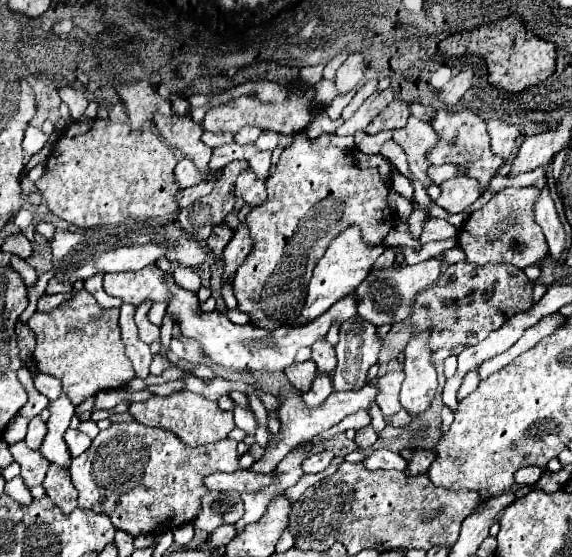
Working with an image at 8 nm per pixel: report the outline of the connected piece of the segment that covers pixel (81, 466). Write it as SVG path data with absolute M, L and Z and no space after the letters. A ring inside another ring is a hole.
M121 422L111 424L107 430L101 430L93 440L91 448L81 456L71 460L71 480L79 490L79 506L91 508L95 512L107 514L117 530L125 530L133 536L139 534L161 534L165 530L173 530L191 522L201 511L201 496L209 493L203 486L203 478L213 472L235 472L239 470L239 454L237 442L233 438L225 438L205 446L185 446L173 432L163 428L143 426L141 422Z

